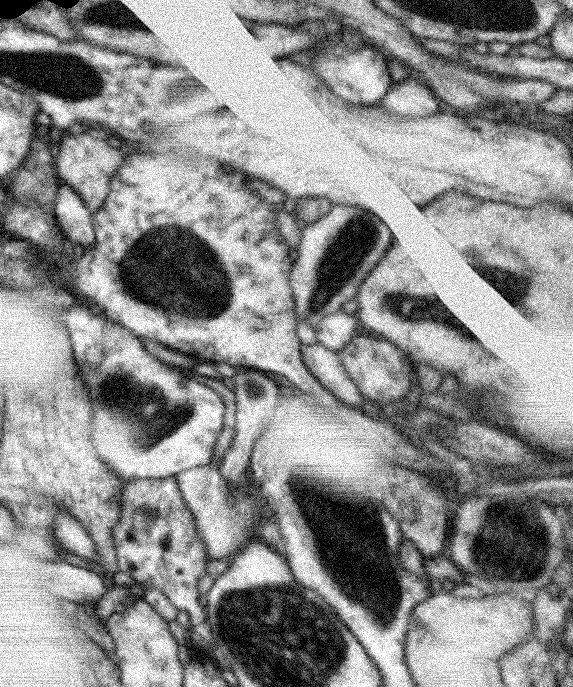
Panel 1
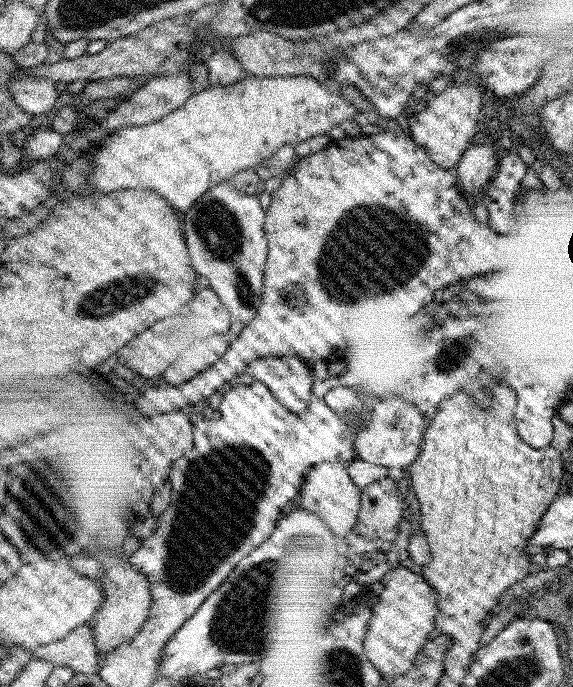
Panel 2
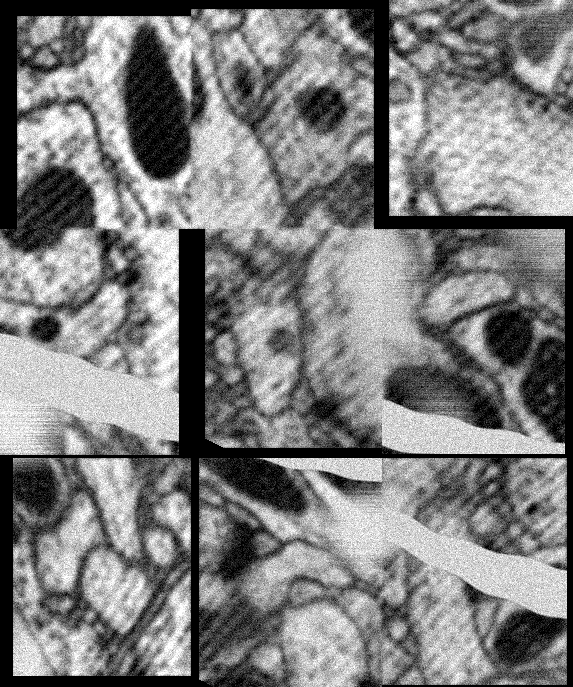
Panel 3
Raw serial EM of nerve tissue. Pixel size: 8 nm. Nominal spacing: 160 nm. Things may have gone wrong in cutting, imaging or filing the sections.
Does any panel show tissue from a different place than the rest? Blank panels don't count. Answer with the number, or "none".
none

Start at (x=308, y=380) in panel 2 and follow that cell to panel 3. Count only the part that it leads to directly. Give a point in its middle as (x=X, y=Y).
(x=527, y=627)

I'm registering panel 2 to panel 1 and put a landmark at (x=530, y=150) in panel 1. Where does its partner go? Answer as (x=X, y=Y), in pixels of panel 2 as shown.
(x=58, y=168)

